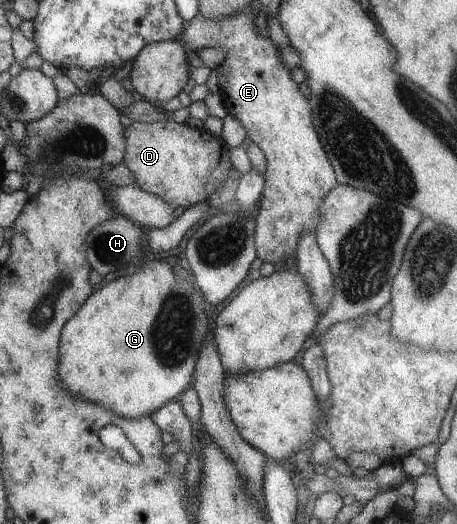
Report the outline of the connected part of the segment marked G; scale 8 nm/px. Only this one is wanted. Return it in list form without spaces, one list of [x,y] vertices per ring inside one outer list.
[[[144,256],[143,260],[135,264],[137,268],[134,272],[117,278],[96,290],[92,290],[84,298],[84,302],[80,304],[80,310],[64,324],[64,328],[60,332],[60,350],[58,350],[58,382],[60,382],[60,388],[64,388],[66,392],[70,392],[76,398],[82,398],[82,400],[92,402],[92,404],[100,404],[100,406],[104,406],[106,410],[110,410],[112,414],[116,414],[120,418],[150,417],[150,414],[156,408],[180,396],[187,389],[188,384],[191,383],[190,380],[192,380],[196,358],[200,354],[202,342],[209,339],[204,338],[206,336],[206,316],[208,316],[206,310],[208,310],[208,307],[200,292],[194,290],[190,282],[178,280],[174,276],[174,268],[157,259],[159,258],[155,256],[153,259],[150,259],[149,256]]]

